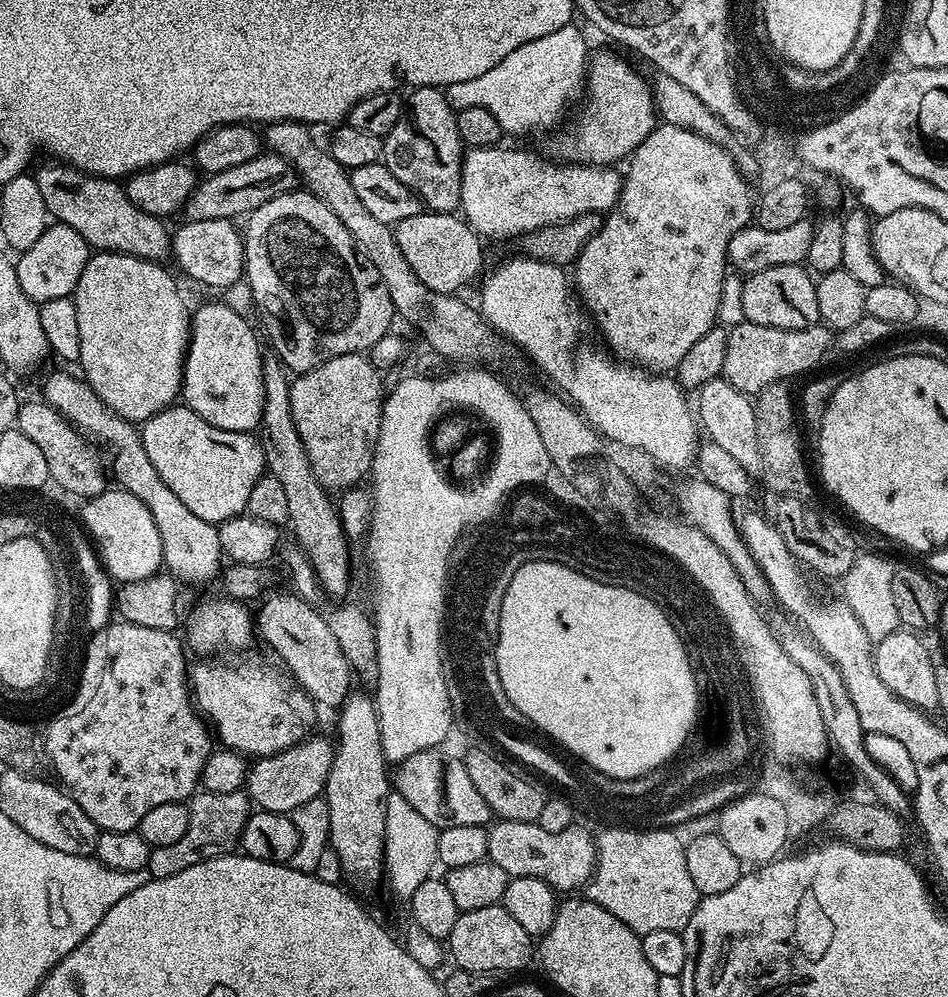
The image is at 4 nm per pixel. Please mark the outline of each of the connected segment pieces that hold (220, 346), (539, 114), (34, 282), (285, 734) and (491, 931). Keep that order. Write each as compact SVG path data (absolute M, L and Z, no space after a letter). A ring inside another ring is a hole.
M204 304L200 309L193 311L190 316L190 339L188 342L188 354L184 357L184 383L182 385L182 400L187 407L194 410L194 414L201 416L205 422L215 428L230 430L231 432L247 432L259 429L262 418L262 406L264 405L264 379L262 378L262 366L264 356L260 352L260 340L256 337L254 329L248 325L248 320L240 312L235 312L228 304Z
M571 23L562 30L554 30L554 34L534 38L534 42L518 46L518 50L510 50L510 54L506 54L498 66L486 70L486 74L478 74L478 78L470 78L470 82L451 85L452 107L459 110L482 106L482 110L490 110L490 114L498 118L505 133L513 132L516 136L523 132L544 132L554 127L563 118L568 100L574 99L579 92L581 95L586 84L590 51L583 34L576 27L575 23ZM540 68L548 68L545 80Z
M59 222L49 223L42 238L19 253L15 261L18 282L28 297L37 302L72 296L78 286L78 278L82 278L82 270L86 270L89 255L89 246L78 230L70 230L70 226Z
M258 656L232 660L229 664L196 664L193 668L191 665L190 695L194 707L210 721L223 747L248 758L259 758L285 752L308 739L316 720L317 705L303 688L294 686L280 672L270 661Z
M503 903L462 912L458 922L454 922L454 930L450 930L446 948L457 969L478 973L516 972L526 967L528 959L534 956L533 937L518 926L517 920L505 910Z

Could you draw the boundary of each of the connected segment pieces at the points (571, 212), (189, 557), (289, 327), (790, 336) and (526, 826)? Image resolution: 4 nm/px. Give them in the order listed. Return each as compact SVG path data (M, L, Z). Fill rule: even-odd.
M468 148L464 154L462 174L462 194L460 208L463 219L467 220L481 237L493 236L504 240L507 236L523 238L528 232L556 223L566 223L579 215L600 212L607 214L620 202L620 191L624 185L621 173L615 167L603 164L573 164L555 162L551 164L540 156L523 152L520 148Z
M52 372L44 380L44 393L42 399L49 404L55 412L65 416L72 424L76 425L81 436L87 438L93 445L105 444L110 451L116 452L112 456L110 472L116 475L115 483L124 491L134 494L150 510L154 518L154 526L158 526L160 545L162 546L163 567L177 581L188 584L204 584L208 579L219 577L222 572L222 563L225 559L224 551L220 545L220 529L215 524L198 518L198 514L190 514L186 510L182 498L158 478L158 470L154 470L154 462L146 458L146 450L142 446L137 425L133 421L114 414L94 394L87 380L79 375L71 376L68 372Z
M306 190L282 193L254 209L251 215L247 217L246 222L248 222L248 225L243 225L242 228L246 285L248 284L249 290L252 291L253 302L260 307L260 312L264 315L264 324L268 327L268 336L272 339L273 346L276 347L273 348L275 355L280 357L289 373L309 372L317 368L322 362L326 362L330 358L338 358L342 354L367 353L374 346L374 342L378 342L378 338L387 336L393 331L392 320L394 321L396 316L396 307L392 304L390 290L386 290L386 282L382 282L378 270L374 270L374 262L365 258L359 246L354 242L350 230L346 230L346 226L342 226L338 214L334 214L334 210L330 210L330 206L326 206L321 200L314 198L314 194L310 194Z
M747 322L728 328L723 379L749 394L761 392L766 386L783 380L791 381L791 376L808 372L831 348L834 348L833 329L823 323L802 330L778 330L774 326L758 326Z
M497 819L488 828L487 859L492 860L494 866L502 866L509 878L542 878L542 882L556 889L557 893L572 894L575 888L583 889L596 870L596 841L593 833L579 826L550 834L550 830L542 830L542 826L535 822Z

